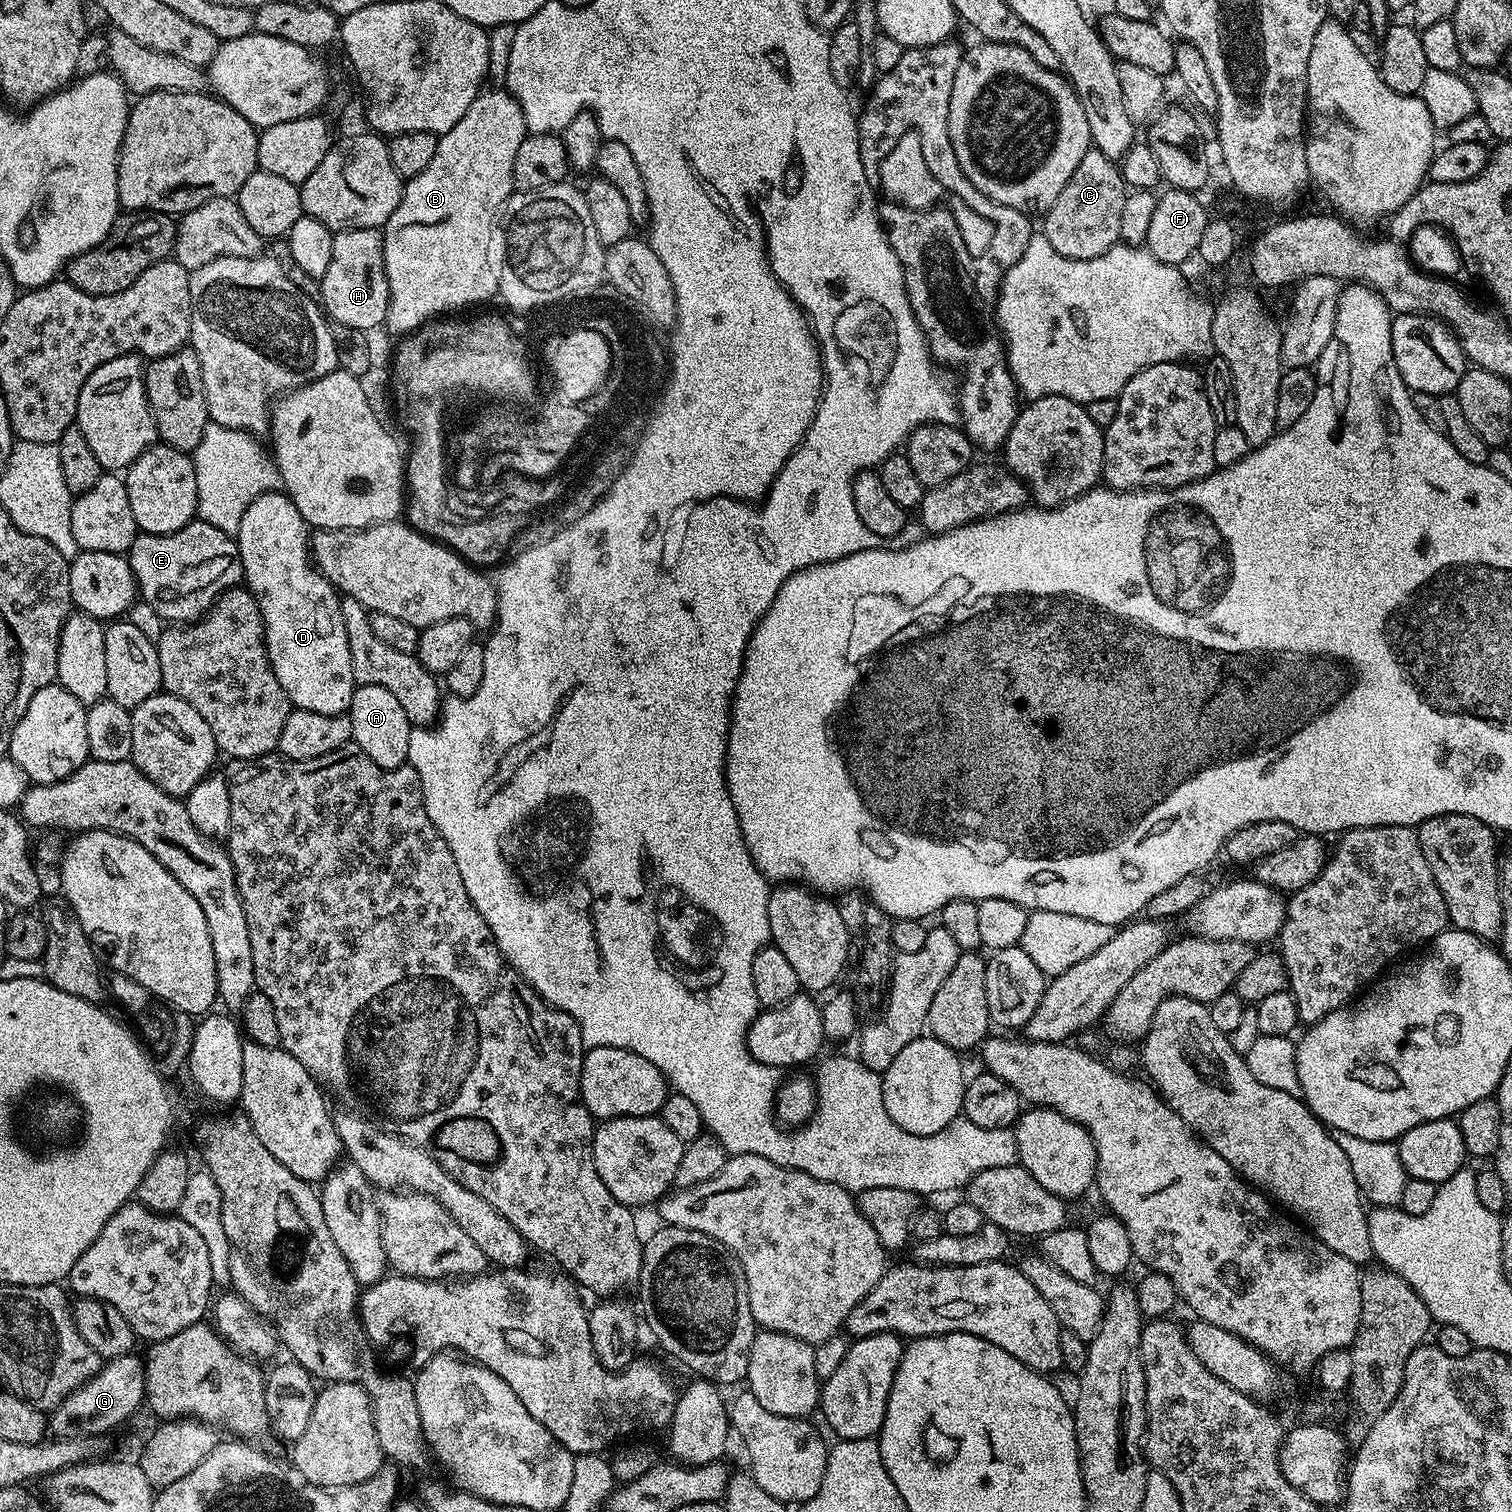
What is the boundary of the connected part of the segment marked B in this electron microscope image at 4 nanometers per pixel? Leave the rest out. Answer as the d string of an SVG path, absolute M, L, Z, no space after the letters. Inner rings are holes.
M507 90L501 92L481 91L480 95L474 98L474 102L470 102L470 110L466 110L466 114L462 114L462 118L458 118L458 122L454 122L454 126L449 132L443 133L438 139L438 150L434 150L434 159L427 164L426 170L422 170L422 174L411 177L403 185L400 193L400 201L394 210L394 214L390 214L390 218L382 225L382 235L384 237L384 269L386 270L386 278L388 279L388 318L386 328L392 332L400 332L399 334L407 334L414 332L422 325L427 324L437 318L447 317L449 314L456 314L459 308L468 308L471 304L484 304L491 301L488 292L493 292L496 286L496 268L494 260L488 257L488 251L492 248L492 236L494 240L494 225L497 223L500 209L504 207L508 197L514 191L512 183L512 175L514 174L514 154L518 154L518 146L522 146L526 135L524 127L524 115L520 109L520 104L512 93Z

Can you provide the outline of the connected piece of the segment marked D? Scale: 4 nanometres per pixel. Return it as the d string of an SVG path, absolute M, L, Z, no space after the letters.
M283 491L267 492L242 514L242 522L234 534L236 549L244 571L243 583L256 597L256 605L264 619L264 645L268 661L272 664L282 690L289 700L302 710L314 710L318 714L342 716L349 711L352 693L357 687L350 662L350 642L346 638L344 615L340 609L341 593L317 570L310 559L310 528L304 523L298 506Z

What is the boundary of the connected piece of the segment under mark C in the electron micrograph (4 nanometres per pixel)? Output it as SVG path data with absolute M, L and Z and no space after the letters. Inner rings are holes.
M1091 148L1043 215L1042 234L1063 257L1075 260L1100 257L1121 241L1123 203L1128 193L1119 165Z

